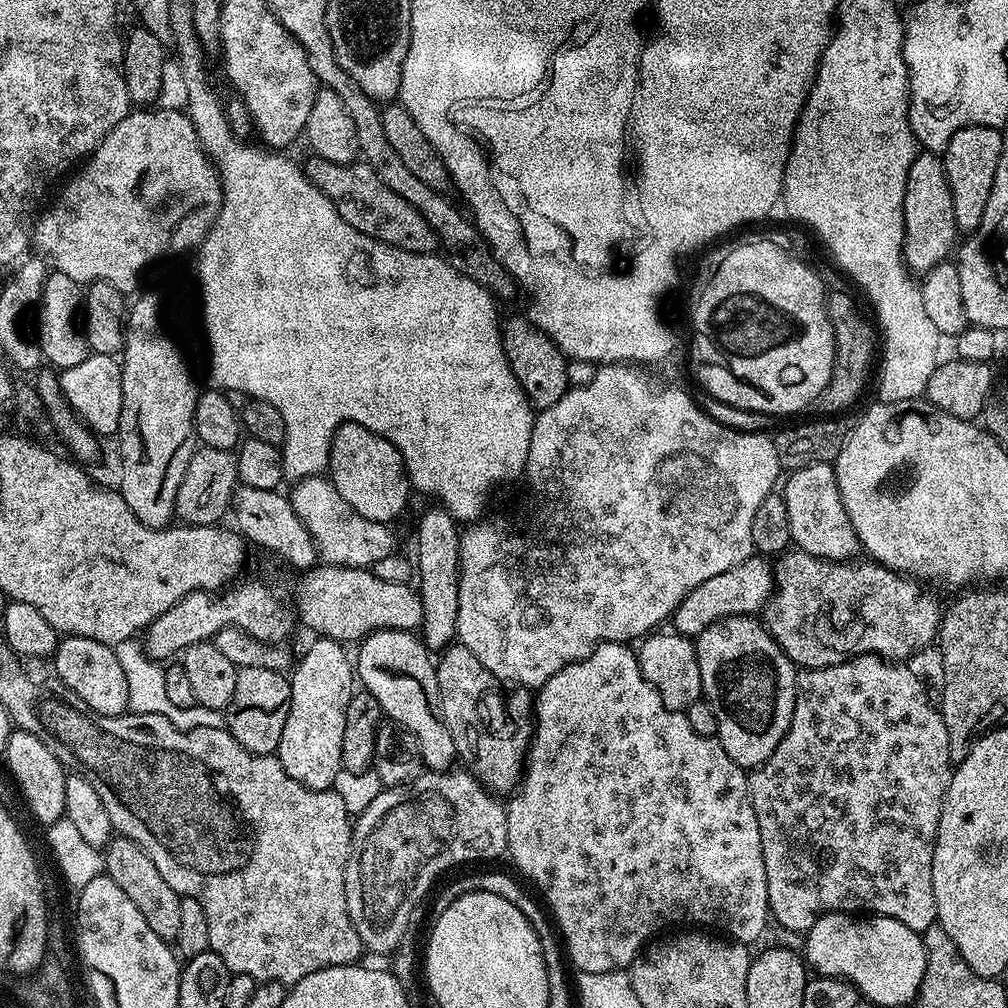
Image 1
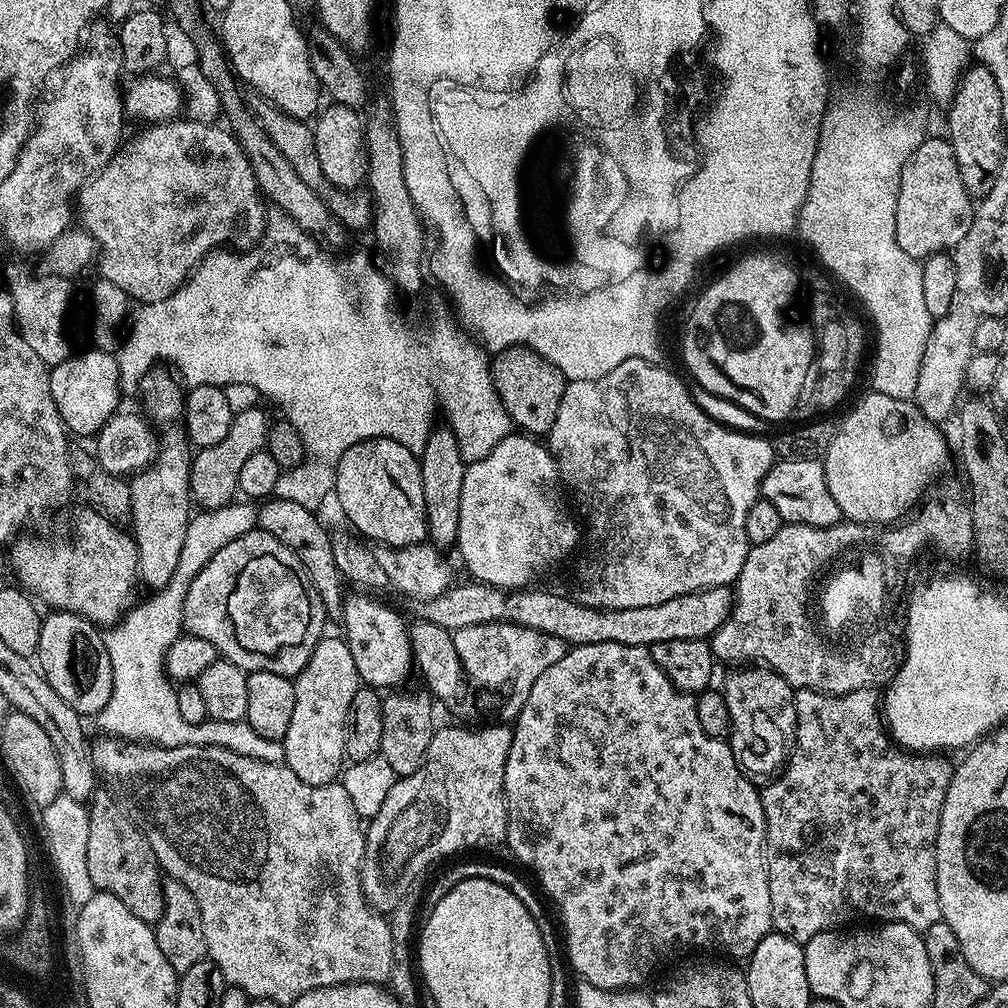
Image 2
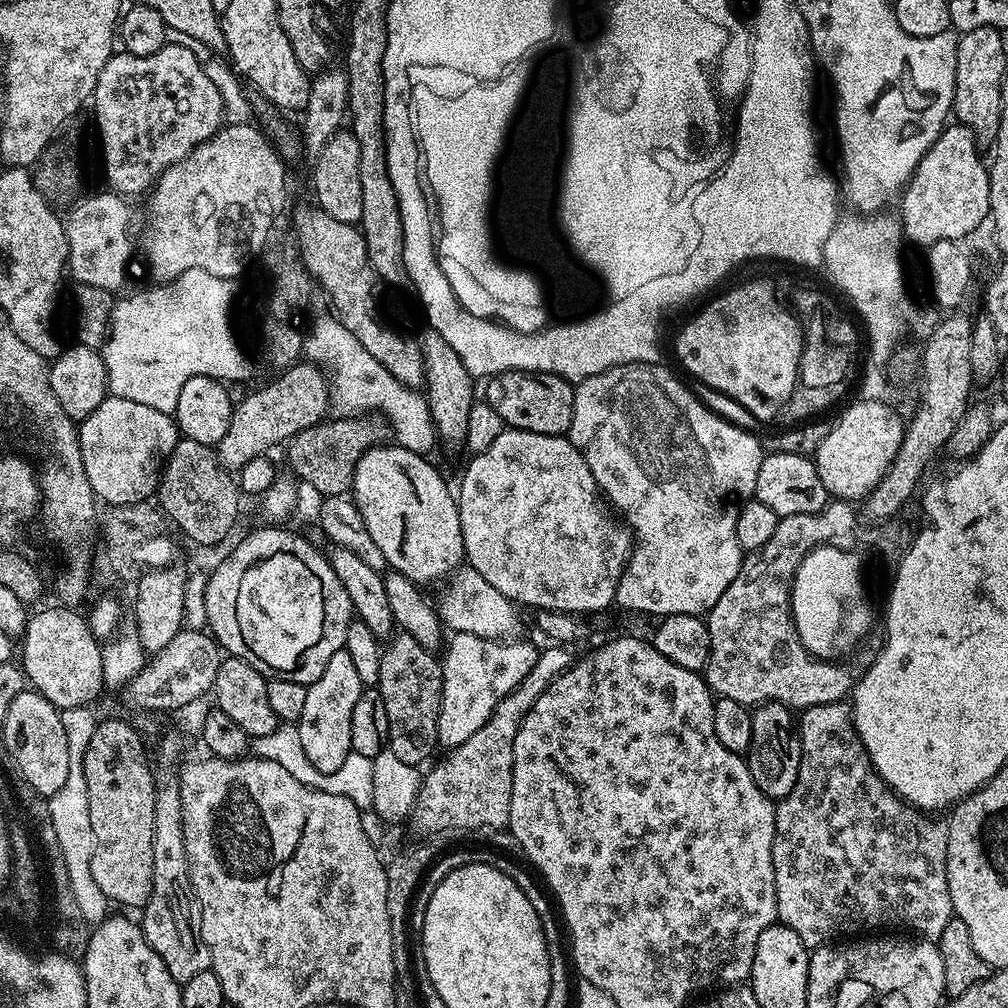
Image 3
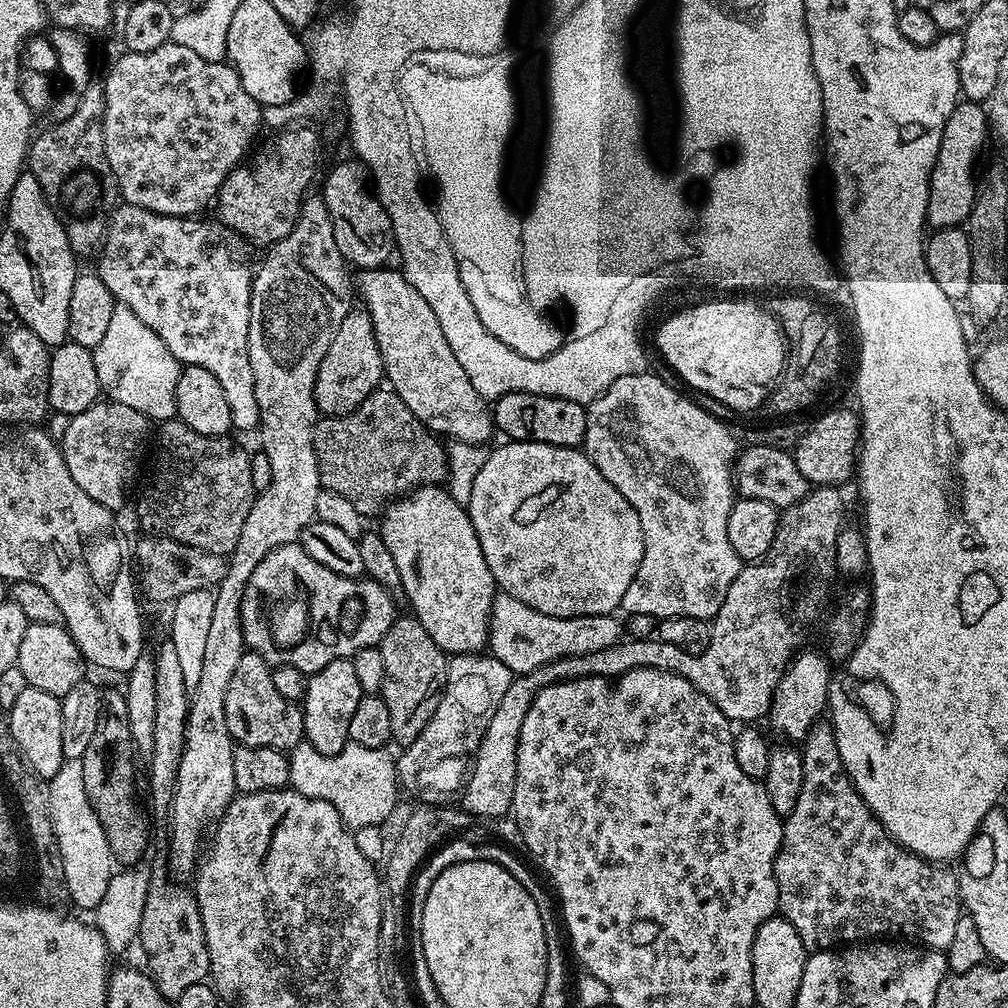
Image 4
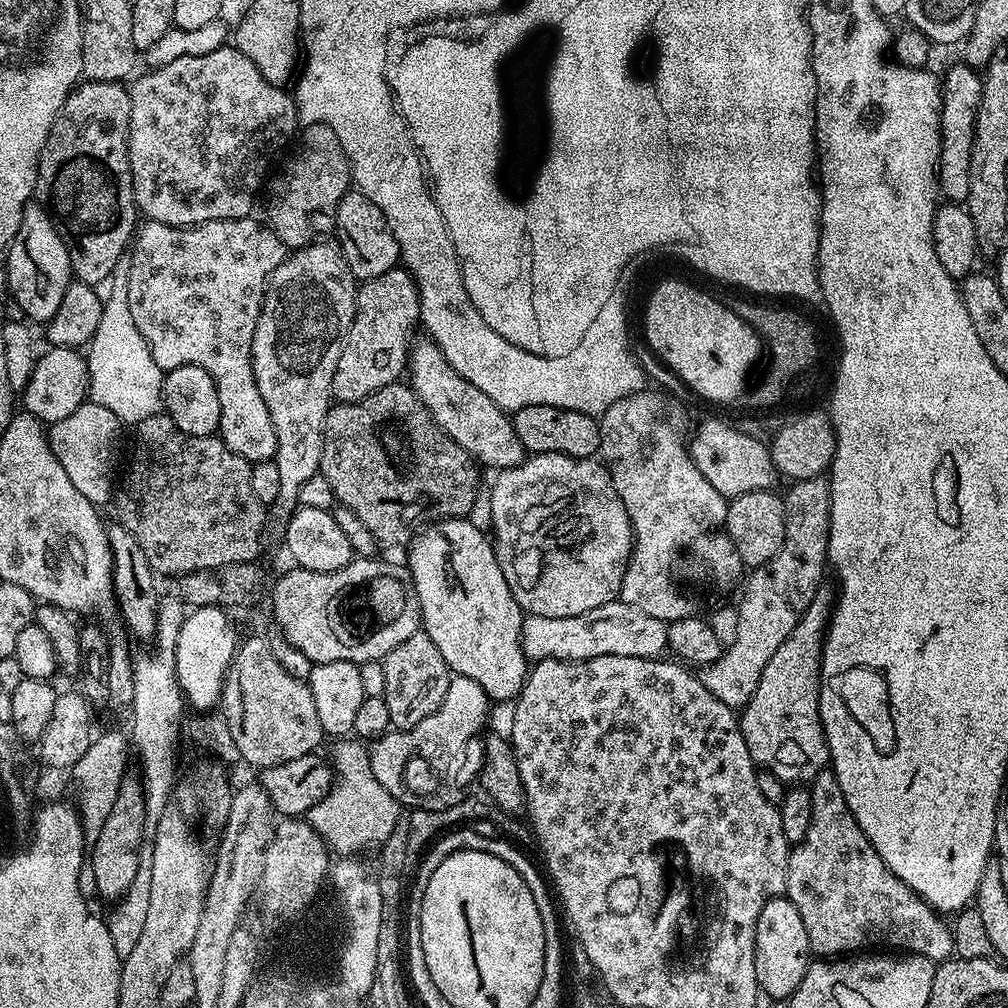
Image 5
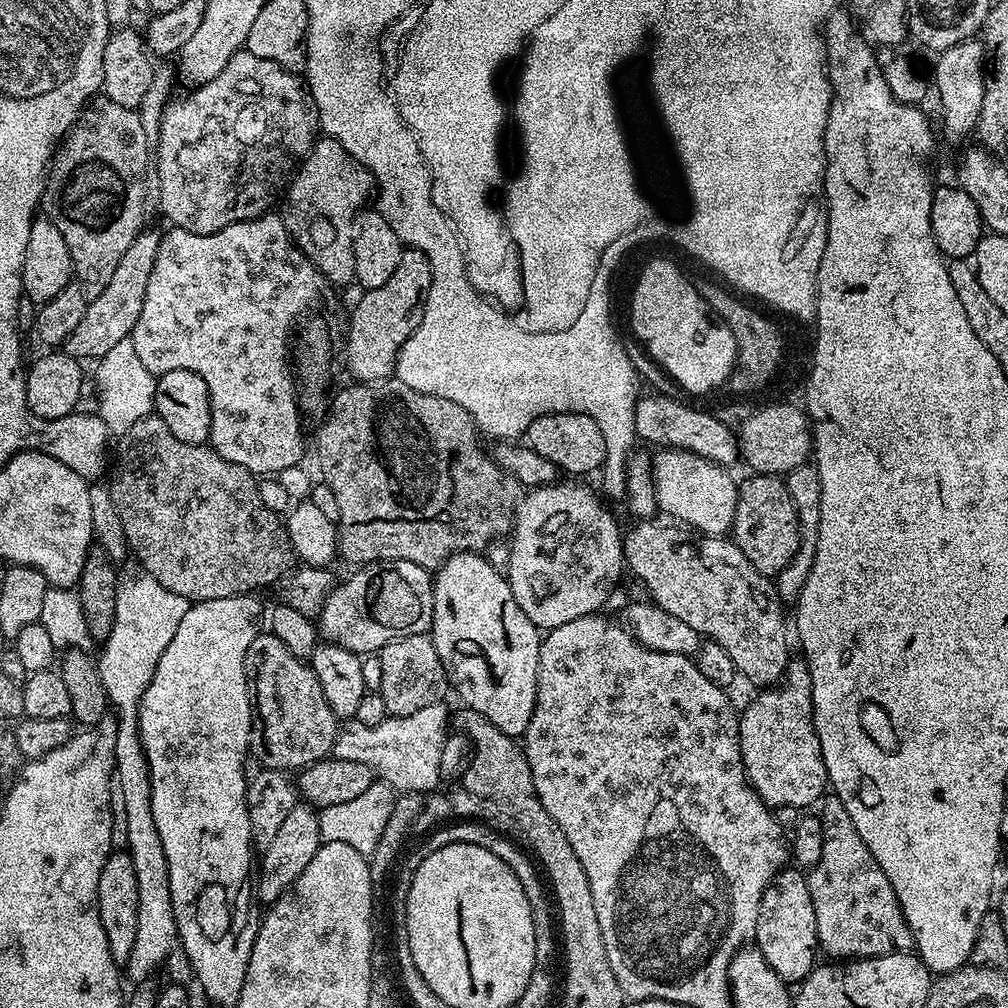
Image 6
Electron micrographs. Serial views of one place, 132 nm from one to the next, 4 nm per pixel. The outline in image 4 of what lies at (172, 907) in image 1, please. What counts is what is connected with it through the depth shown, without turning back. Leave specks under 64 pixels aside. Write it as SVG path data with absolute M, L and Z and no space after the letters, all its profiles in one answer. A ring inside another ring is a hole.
M118 690L118 692L107 692L105 691L102 696L102 712L103 715L99 717L96 725L94 726L94 734L90 737L90 746L86 748L86 752L80 761L82 762L82 782L86 786L86 798L90 798L90 806L98 814L98 822L102 822L102 830L106 832L106 842L110 846L112 851L113 861L122 863L124 866L132 866L135 860L140 860L144 856L144 851L148 848L148 820L149 817L146 815L144 817L144 812L140 809L140 804L136 801L136 759L138 759L138 753L135 748L132 747L132 735L130 734L130 726L126 720L126 702L124 701L124 692Z

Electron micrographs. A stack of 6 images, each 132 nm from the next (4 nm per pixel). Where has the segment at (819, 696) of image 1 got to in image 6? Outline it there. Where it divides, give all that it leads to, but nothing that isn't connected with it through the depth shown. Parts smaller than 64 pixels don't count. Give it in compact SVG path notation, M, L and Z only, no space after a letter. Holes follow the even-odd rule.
M835 794L823 797L818 815L822 822L822 858L807 873L810 902L814 902L814 922L816 923L816 942L821 953L828 958L867 958L884 956L888 952L912 952L912 931L902 914L902 906L890 886L890 878L878 866L874 854L862 842L846 806Z

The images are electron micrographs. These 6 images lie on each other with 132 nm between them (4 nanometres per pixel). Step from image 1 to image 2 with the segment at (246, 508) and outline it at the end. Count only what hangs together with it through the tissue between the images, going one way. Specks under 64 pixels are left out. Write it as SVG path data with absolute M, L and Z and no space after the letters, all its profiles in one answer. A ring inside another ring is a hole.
M272 498L264 506L264 512L262 508L258 516L259 531L274 534L274 538L290 546L290 550L294 550L294 554L298 554L298 558L304 563L304 569L308 572L312 584L319 590L325 605L329 609L339 609L342 604L342 591L340 592L342 577L338 566L334 566L334 550L329 529L324 529L323 522L316 517L317 513L313 509L298 506L298 502Z

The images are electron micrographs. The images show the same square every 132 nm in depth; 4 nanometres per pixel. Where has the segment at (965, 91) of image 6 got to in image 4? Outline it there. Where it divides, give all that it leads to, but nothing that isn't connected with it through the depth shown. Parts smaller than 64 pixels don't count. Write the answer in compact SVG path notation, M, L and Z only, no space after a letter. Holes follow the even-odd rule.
M964 100L957 103L942 130L942 142L938 146L938 158L932 167L930 194L928 195L928 224L933 229L955 228L967 221L972 204L976 200L978 175L976 155L989 135L989 121L983 103Z

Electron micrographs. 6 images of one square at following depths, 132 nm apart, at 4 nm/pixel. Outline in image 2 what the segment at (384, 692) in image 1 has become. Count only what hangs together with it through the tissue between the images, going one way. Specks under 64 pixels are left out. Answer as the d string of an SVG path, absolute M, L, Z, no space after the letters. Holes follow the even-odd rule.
M352 590L342 600L344 612L344 628L350 646L350 654L354 654L354 666L358 666L358 674L365 685L377 690L396 690L408 675L413 675L412 644L408 641L406 620L399 616L388 604L375 600L375 595L364 590Z

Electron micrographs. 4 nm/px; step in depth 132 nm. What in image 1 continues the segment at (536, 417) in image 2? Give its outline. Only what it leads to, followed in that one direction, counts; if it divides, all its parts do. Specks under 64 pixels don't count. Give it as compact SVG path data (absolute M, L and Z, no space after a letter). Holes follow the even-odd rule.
M527 315L512 316L503 321L502 335L504 338L504 353L510 362L513 374L518 378L522 390L528 396L533 409L539 410L554 406L567 393L570 387L568 378L569 361L559 346L548 334L536 327Z

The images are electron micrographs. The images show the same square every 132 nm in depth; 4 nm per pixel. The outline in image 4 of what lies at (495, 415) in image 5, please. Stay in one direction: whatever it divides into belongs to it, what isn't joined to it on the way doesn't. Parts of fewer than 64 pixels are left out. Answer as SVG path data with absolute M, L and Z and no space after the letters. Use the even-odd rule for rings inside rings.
M385 266L383 268L365 268L357 271L354 276L354 288L361 300L363 311L368 313L370 322L374 326L374 338L378 342L378 350L382 354L384 363L384 374L391 391L406 402L410 414L419 424L423 424L429 432L437 437L445 438L455 442L487 445L486 442L494 433L494 421L489 405L483 396L470 386L470 378L466 378L466 370L458 366L458 358L454 358L454 350L450 350L450 342L446 342L446 334L442 334L442 325L430 310L426 298L410 286L408 279L404 277L403 271L395 267Z

